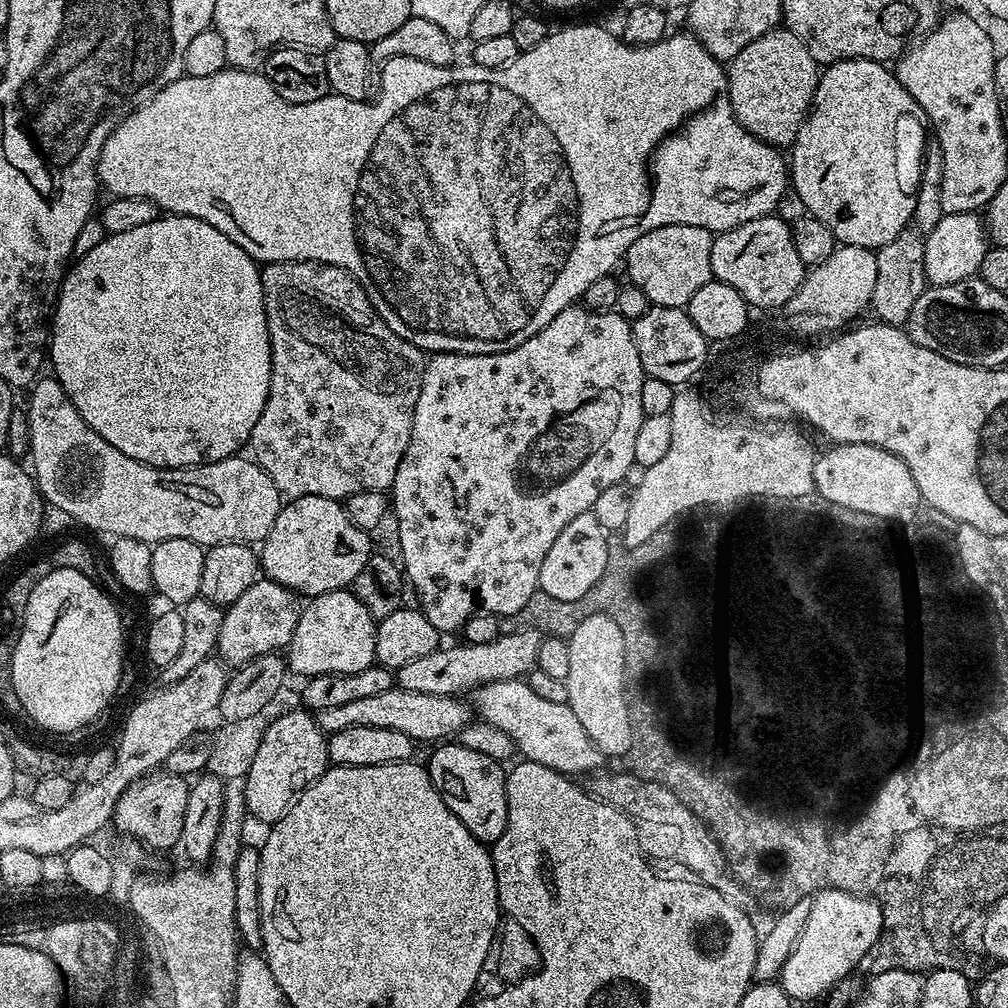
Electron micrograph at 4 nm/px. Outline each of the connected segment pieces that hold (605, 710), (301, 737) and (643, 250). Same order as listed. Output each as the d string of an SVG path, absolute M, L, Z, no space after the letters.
M594 613L567 639L570 646L568 702L586 734L605 757L624 756L634 748L634 720L628 717L624 639L614 618Z
M296 707L292 712L284 713L280 717L274 717L267 721L267 728L258 742L257 753L250 762L247 775L244 776L244 793L246 794L246 806L249 817L253 821L261 820L264 826L271 826L280 821L290 810L290 806L296 801L310 785L322 774L328 771L330 761L328 759L328 736L316 725L316 717L311 711L303 707Z
M663 224L657 228L650 229L642 238L638 238L629 246L626 257L628 264L627 279L638 290L646 294L649 305L670 306L671 308L684 308L694 298L694 294L706 282L713 280L712 263L710 254L712 253L712 242L714 234L702 226L690 226L689 224Z

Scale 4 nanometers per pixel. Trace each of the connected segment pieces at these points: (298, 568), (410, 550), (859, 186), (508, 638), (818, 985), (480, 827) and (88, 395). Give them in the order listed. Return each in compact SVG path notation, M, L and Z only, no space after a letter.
M298 496L289 499L281 507L278 518L274 518L274 526L270 526L270 534L259 545L258 559L263 575L269 580L286 586L289 590L304 598L321 596L339 588L347 589L358 578L362 566L373 556L373 537L354 526L348 518L347 507L339 500L331 500L325 496Z
M573 306L573 307L570 307L570 308L567 308L567 309L566 309L566 310L562 310L562 314L558 314L558 315L557 315L557 316L556 316L556 317L555 317L555 318L554 318L554 320L553 320L553 321L552 321L552 322L550 322L550 323L549 323L549 324L547 324L547 326L546 326L546 327L545 327L545 328L543 328L543 329L542 329L542 330L538 330L538 334L534 334L534 338L530 338L530 339L529 339L529 340L527 340L527 341L526 341L526 342L522 342L522 346L514 346L514 350L506 350L506 351L505 351L505 352L495 352L495 353L494 353L494 354L454 354L454 353L453 353L453 352L437 352L437 353L435 353L435 355L433 355L433 356L432 356L432 357L431 357L431 359L429 359L429 360L428 360L428 361L427 361L427 363L425 363L425 366L424 366L424 377L423 377L423 378L422 378L422 386L421 386L421 387L420 387L420 393L419 393L419 394L418 394L418 402L417 402L417 403L416 403L416 405L415 405L415 406L414 406L414 426L413 426L413 427L412 427L412 429L411 429L411 430L410 430L410 442L409 442L409 443L408 443L408 445L407 445L407 446L406 446L406 454L402 454L402 462L398 462L398 474L394 474L394 482L393 482L393 483L392 483L392 486L391 486L391 489L390 489L390 508L391 508L391 511L392 511L392 512L393 512L393 513L394 513L394 520L395 520L395 516L396 516L396 536L397 536L397 538L398 538L398 539L400 539L400 556L401 556L401 557L400 557L400 556L399 556L399 559L400 559L400 560L401 560L401 561L402 561L402 571L403 571L403 573L404 573L404 575L405 575L405 577L406 577L406 580L407 580L407 583L408 583L408 584L409 584L409 585L410 585L410 588L411 588L411 591L412 591L412 588L413 588L413 590L414 590L414 591L416 591L416 596L417 596L417 598L418 598L418 599L420 599L420 601L418 601L418 607L419 607L419 609L420 609L420 611L422 611L422 612L424 612L424 613L425 613L425 614L426 614L426 618L430 618L430 623L432 623L432 624L433 624L433 626L434 626L434 627L436 627L436 629L438 629L438 631L440 631L440 632L441 632L441 633L442 633L442 634L444 634L444 633L447 633L447 628L448 628L448 620L457 620L457 622L463 622L463 621L465 621L465 620L468 620L468 619L470 619L470 618L471 618L471 616L473 616L473 615L474 615L474 614L475 614L475 612L478 612L478 611L481 611L481 612L492 612L492 613L494 613L494 615L496 615L496 616L499 616L499 617L501 617L501 616L506 616L506 615L512 615L512 614L514 614L514 613L515 613L515 612L516 612L516 611L518 611L518 610L521 610L521 609L522 609L522 606L525 606L525 604L526 604L526 602L528 602L528 601L530 601L530 596L531 596L531 595L532 595L532 594L534 594L534 593L535 593L535 592L536 592L536 590L537 590L537 589L539 589L539 587L540 587L540 571L541 571L541 570L542 570L542 558L546 558L546 550L550 550L550 546L554 546L554 538L558 538L558 534L562 534L562 530L563 530L563 529L564 529L564 528L565 528L565 526L566 526L566 525L567 525L567 524L569 524L569 523L570 523L570 522L574 522L574 518L578 518L578 514L582 514L582 513L583 513L583 512L591 512L591 511L592 511L592 507L593 507L593 506L594 506L594 502L598 502L598 494L602 494L602 490L606 490L606 486L614 486L614 485L615 485L615 484L619 484L619 483L621 483L621 481L623 481L623 479L624 479L624 475L625 475L625 474L626 474L626 470L630 470L630 466L631 466L631 465L632 465L632 464L635 464L635 463L636 463L636 459L635 459L635 458L634 458L634 442L635 442L635 440L636 440L636 438L637 438L637 435L638 435L638 426L642 426L642 422L643 422L643 421L644 421L644 418L645 418L645 414L644 414L644 411L643 411L643 410L642 410L642 382L643 382L643 381L644 381L644 378L645 378L645 375L644 375L644 367L643 367L643 366L642 366L642 358L638 358L638 346L634 346L634 334L633 334L633 333L632 333L632 326L631 326L631 323L630 323L630 322L629 322L629 321L628 321L628 320L627 320L627 319L626 319L626 318L622 318L622 317L621 317L621 316L620 316L620 313L619 313L619 312L617 312L617 311L615 311L615 310L613 310L613 311L610 311L610 312L593 312L593 311L592 311L592 309L591 309L591 308L586 308L586 307L583 307L583 306Z
M840 60L836 64L827 65L819 73L817 82L816 82L816 92L812 95L812 106L808 110L808 115L804 117L804 121L802 122L802 126L798 130L798 134L796 135L796 141L792 143L790 149L790 155L792 155L792 160L790 156L790 188L791 191L796 192L798 197L802 198L802 202L805 203L805 210L807 215L813 216L814 218L818 218L818 222L822 222L822 226L826 226L827 228L835 234L837 241L840 244L849 244L850 246L862 246L863 248L877 249L882 246L886 246L886 242L894 242L894 238L898 238L898 234L902 229L909 227L912 224L912 215L914 214L914 206L916 205L916 195L918 194L918 186L920 185L920 168L924 164L924 150L926 147L926 139L924 140L924 128L926 132L926 124L922 119L922 113L919 108L916 107L916 103L914 102L914 98L902 85L900 85L899 80L896 79L895 75L891 71L888 72L883 63L879 60Z
M520 628L516 633L500 635L494 642L485 644L469 644L459 642L453 648L441 646L435 648L423 658L406 662L406 666L395 669L395 687L402 690L415 690L418 694L442 694L456 696L475 690L482 684L502 682L503 680L518 680L527 677L536 667L538 646L542 636L535 628Z
M823 888L812 897L810 915L806 918L806 927L802 929L802 934L798 938L790 958L786 958L786 966L782 966L778 977L780 989L793 1002L816 1000L819 996L821 998L827 997L836 985L853 975L851 972L863 962L864 955L871 948L873 951L879 945L883 931L882 910L875 900L855 892L847 892L841 888Z
M444 742L433 748L436 749L433 750L432 757L426 760L426 767L438 794L442 794L442 802L446 802L446 806L450 806L454 814L458 814L458 822L462 822L462 826L466 826L466 830L470 830L474 838L482 842L495 842L502 834L502 830L506 830L506 818L508 817L508 799L504 781L506 772L501 761L487 757L478 750L468 749L459 742Z
M164 214L154 222L146 222L146 226L138 226L134 230L126 230L122 234L114 234L113 236L105 235L104 240L98 242L98 246L94 246L94 250L90 250L90 254L79 257L67 269L61 283L60 295L56 298L56 307L50 317L50 368L51 364L53 370L56 371L53 372L54 379L59 382L64 393L70 398L74 410L78 410L78 414L82 414L82 418L87 424L95 432L102 434L102 438L106 438L106 442L110 442L110 446L118 446L118 450L130 458L134 458L138 462L149 464L155 468L194 468L198 464L213 464L219 460L226 459L227 456L235 456L241 451L240 447L243 444L245 447L252 439L254 422L258 422L258 418L266 406L266 398L270 390L270 374L272 373L268 319L266 318L266 310L264 309L264 291L262 290L260 268L257 261L248 256L246 250L242 250L237 244L230 242L230 238L226 238L226 234L222 234L222 230L214 230L214 226L210 226L198 218L190 218L189 216Z

